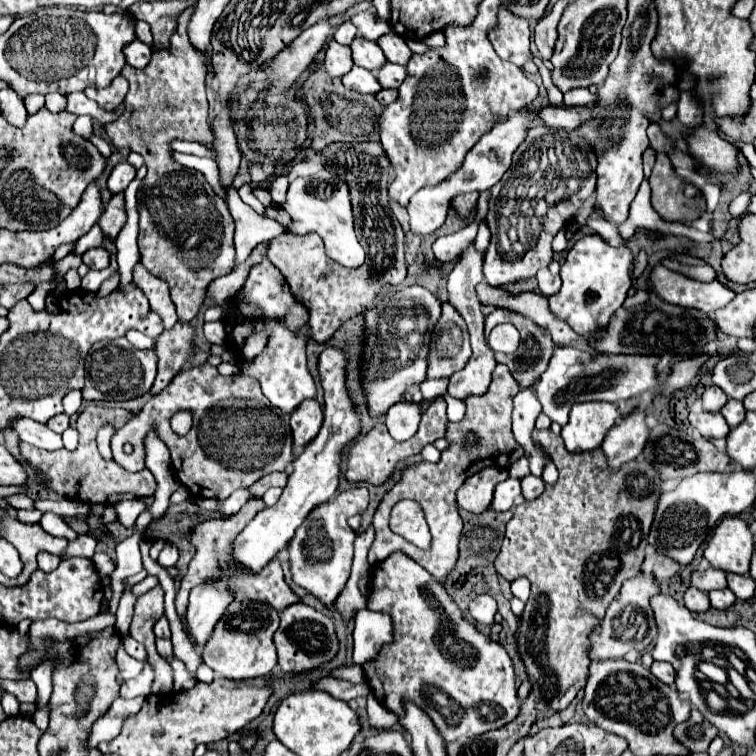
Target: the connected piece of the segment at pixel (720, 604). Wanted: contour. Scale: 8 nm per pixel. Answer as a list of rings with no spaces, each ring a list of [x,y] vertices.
[[[725,588],[725,590],[711,590],[711,592],[709,592],[709,600],[711,600],[711,606],[713,606],[713,608],[723,610],[723,608],[733,606],[737,598],[735,598],[735,594],[733,594],[729,588]]]

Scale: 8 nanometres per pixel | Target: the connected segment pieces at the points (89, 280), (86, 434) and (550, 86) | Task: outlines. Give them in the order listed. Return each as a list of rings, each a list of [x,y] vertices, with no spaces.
[[[115,258],[111,260],[111,266],[105,268],[105,270],[89,270],[89,272],[83,276],[81,288],[83,288],[85,292],[97,292],[99,286],[103,284],[103,280],[107,280],[113,272],[117,272],[117,262],[115,262]]]
[[[89,404],[87,408],[81,410],[81,414],[77,419],[79,425],[79,445],[77,450],[69,452],[69,450],[57,450],[57,452],[47,452],[47,450],[39,450],[31,444],[21,442],[21,454],[35,466],[39,468],[39,472],[43,474],[43,484],[51,490],[55,490],[61,496],[67,498],[77,498],[83,500],[87,504],[117,504],[121,500],[135,500],[135,498],[145,498],[155,494],[157,490],[157,482],[153,478],[153,474],[145,468],[141,472],[127,472],[125,468],[121,468],[115,460],[105,460],[99,450],[97,450],[97,442],[95,442],[95,434],[101,426],[105,424],[113,424],[115,428],[123,426],[133,414],[127,410],[113,410],[113,408],[103,408],[103,406],[95,406]]]
[[[533,58],[535,64],[537,64],[538,70],[543,80],[543,84],[547,90],[549,101],[552,106],[557,106],[557,104],[563,100],[562,92],[557,88],[557,86],[552,82],[550,71],[544,66],[541,58]]]

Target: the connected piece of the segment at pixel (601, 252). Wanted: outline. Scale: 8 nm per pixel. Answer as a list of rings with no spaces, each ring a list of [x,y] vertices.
[[[583,236],[579,238],[573,248],[567,252],[565,256],[565,264],[561,266],[561,278],[563,278],[563,286],[557,294],[553,294],[549,298],[549,306],[551,306],[551,312],[565,320],[577,334],[581,336],[589,336],[595,328],[607,324],[607,320],[611,318],[611,314],[625,302],[627,298],[627,290],[631,288],[631,264],[633,264],[633,256],[631,256],[631,250],[627,248],[613,248],[609,246],[605,240],[601,240],[601,236]]]

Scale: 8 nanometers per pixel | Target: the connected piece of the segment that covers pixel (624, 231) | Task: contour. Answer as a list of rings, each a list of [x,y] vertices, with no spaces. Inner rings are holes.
[[[649,180],[641,182],[641,188],[635,196],[635,200],[631,202],[631,210],[629,210],[629,220],[619,224],[617,232],[621,238],[631,238],[637,230],[659,230],[663,234],[675,234],[677,236],[685,236],[691,240],[707,240],[709,236],[715,238],[711,233],[700,232],[692,227],[679,222],[665,222],[659,218],[659,214],[653,210],[651,200],[649,200],[651,192],[649,192]]]

